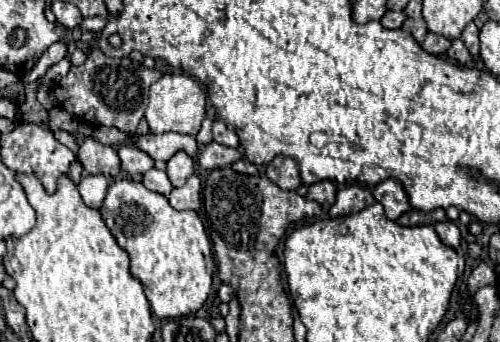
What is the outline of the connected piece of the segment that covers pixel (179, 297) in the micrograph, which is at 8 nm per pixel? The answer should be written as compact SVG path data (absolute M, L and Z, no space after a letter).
M119 179L109 185L105 201L101 205L101 215L109 231L115 235L117 243L129 253L131 257L131 273L137 277L143 287L145 295L151 305L151 313L159 319L175 319L201 309L205 299L209 297L216 264L211 248L211 241L205 233L203 221L195 211L177 211L169 205L165 195L153 193L145 189L143 183Z

